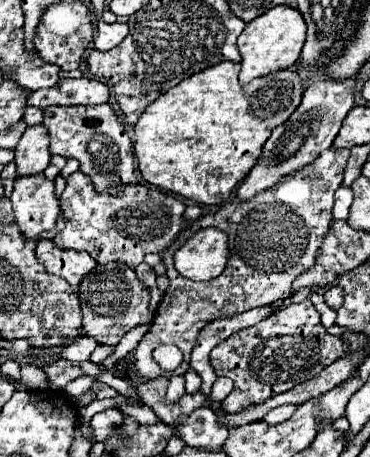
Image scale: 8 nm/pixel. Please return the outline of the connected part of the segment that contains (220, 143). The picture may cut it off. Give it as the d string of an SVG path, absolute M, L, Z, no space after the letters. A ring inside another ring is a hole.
M219 62L217 66L181 80L147 106L135 124L135 156L139 162L139 172L149 184L177 192L199 204L221 204L249 174L273 128L283 124L301 104L303 84L297 74L297 66L291 66L285 70L275 70L267 78L255 78L243 88L237 80L239 68L241 64L237 62Z

